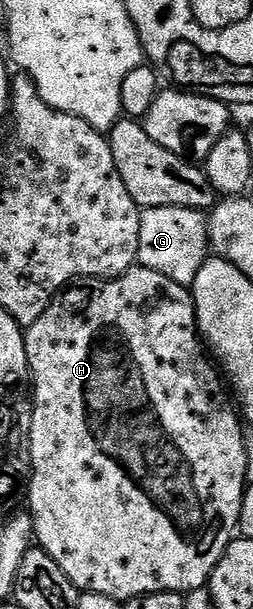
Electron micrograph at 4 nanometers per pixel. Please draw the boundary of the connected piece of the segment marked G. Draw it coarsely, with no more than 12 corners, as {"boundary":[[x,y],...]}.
{"boundary":[[200,209],[141,214],[137,265],[192,287],[210,256]]}

